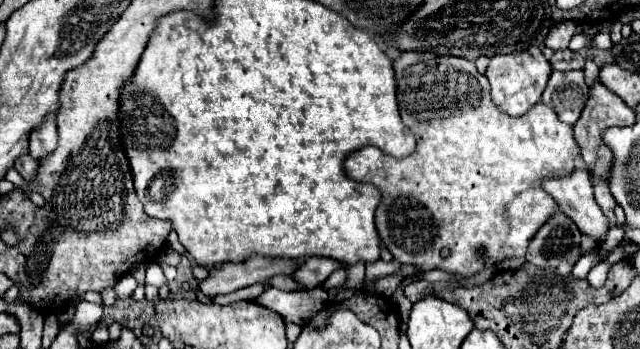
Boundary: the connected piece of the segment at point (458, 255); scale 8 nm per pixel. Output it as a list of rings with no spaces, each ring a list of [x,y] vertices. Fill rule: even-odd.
[[[403,51],[395,61],[397,103],[403,123],[417,137],[417,147],[411,155],[397,159],[383,151],[357,149],[345,157],[343,169],[349,179],[371,183],[381,193],[381,203],[375,211],[375,227],[383,245],[399,263],[411,263],[425,271],[443,269],[465,277],[475,275],[487,265],[497,265],[503,259],[525,257],[531,235],[559,207],[541,187],[543,179],[563,177],[575,169],[579,145],[575,143],[571,125],[561,123],[549,107],[537,103],[521,117],[509,117],[491,101],[489,81],[475,69],[473,61]],[[449,247],[451,255],[441,259],[441,249]],[[479,249],[485,253],[479,255]]]

